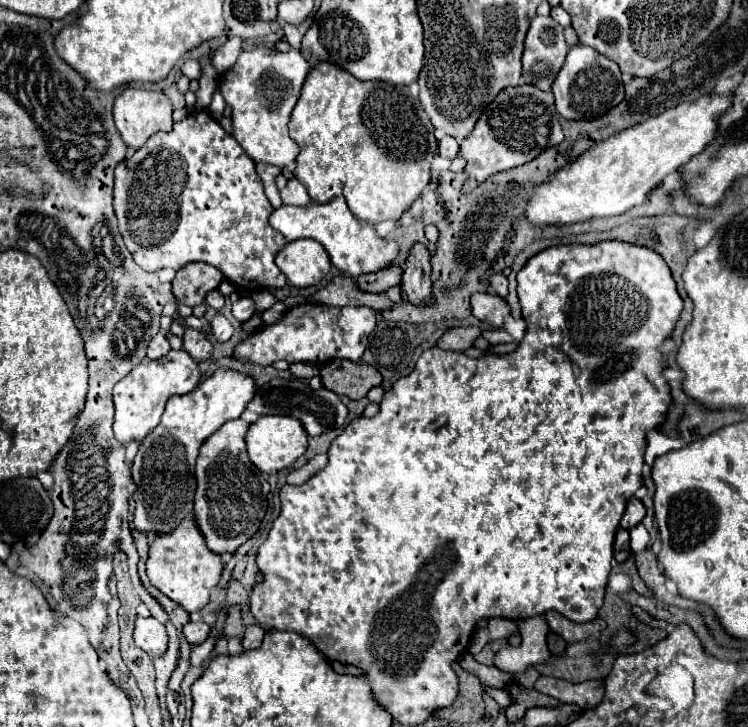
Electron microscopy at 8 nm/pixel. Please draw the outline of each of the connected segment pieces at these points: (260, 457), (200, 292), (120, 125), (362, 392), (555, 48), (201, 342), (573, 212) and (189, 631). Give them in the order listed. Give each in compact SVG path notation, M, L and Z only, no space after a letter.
M279 415L259 417L247 431L249 459L263 473L291 467L307 451L307 437L309 437L307 431L303 429L303 425L297 419L283 419Z
M191 263L177 271L173 279L173 295L179 303L189 307L205 303L205 295L219 287L223 273L205 263Z
M125 89L121 95L115 97L115 105L113 105L113 117L115 117L115 125L123 137L123 141L133 147L139 149L145 145L145 141L157 133L157 131L171 131L173 119L171 119L171 101L163 91L147 91L147 89Z
M333 359L319 369L323 387L349 399L363 399L369 389L381 385L381 373L365 363L351 363L347 359Z
M533 17L525 37L523 81L543 91L551 91L551 85L565 63L567 49L559 23L551 17Z
M185 325L185 335L183 335L183 347L185 347L185 351L197 361L197 363L201 363L201 361L205 361L205 359L209 359L211 357L211 351L213 351L213 347L211 347L211 343L209 343L209 339L201 333L201 331L195 331L195 329L189 329L187 325Z
M731 93L719 95L713 101L701 97L667 109L627 131L619 131L619 135L603 143L595 143L591 151L585 151L579 159L567 163L567 167L555 171L555 175L549 175L535 187L533 197L523 209L523 217L535 227L571 225L593 217L621 215L631 207L643 205L663 177L677 171L679 165L711 143L715 137L715 115L727 111L727 107L731 107Z
M189 621L189 623L183 625L183 635L187 637L187 641L189 641L191 645L203 643L203 641L209 637L209 631L211 631L211 627L209 627L205 621L197 621L197 623Z

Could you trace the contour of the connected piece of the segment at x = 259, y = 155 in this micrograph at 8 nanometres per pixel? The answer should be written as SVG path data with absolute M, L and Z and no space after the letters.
M257 47L243 51L237 63L219 77L225 103L231 105L233 137L255 163L285 167L299 155L299 145L289 137L287 121L309 69L311 65L295 49L279 53L275 49Z

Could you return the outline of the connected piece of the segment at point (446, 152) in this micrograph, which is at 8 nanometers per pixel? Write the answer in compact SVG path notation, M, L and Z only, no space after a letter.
M443 137L439 141L439 155L447 157L447 159L455 159L459 153L459 143L455 137Z

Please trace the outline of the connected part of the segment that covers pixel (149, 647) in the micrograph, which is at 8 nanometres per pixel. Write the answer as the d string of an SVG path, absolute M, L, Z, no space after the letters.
M153 617L135 619L135 643L151 657L159 657L167 651L167 633L165 627Z

